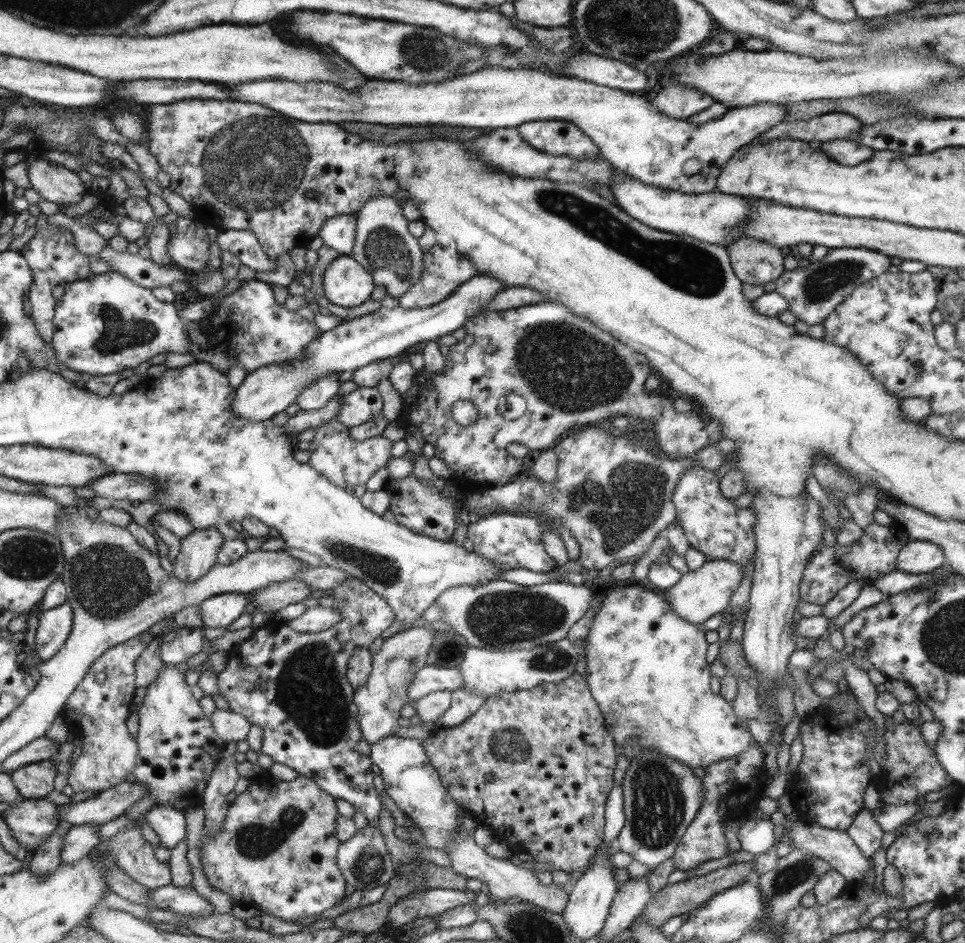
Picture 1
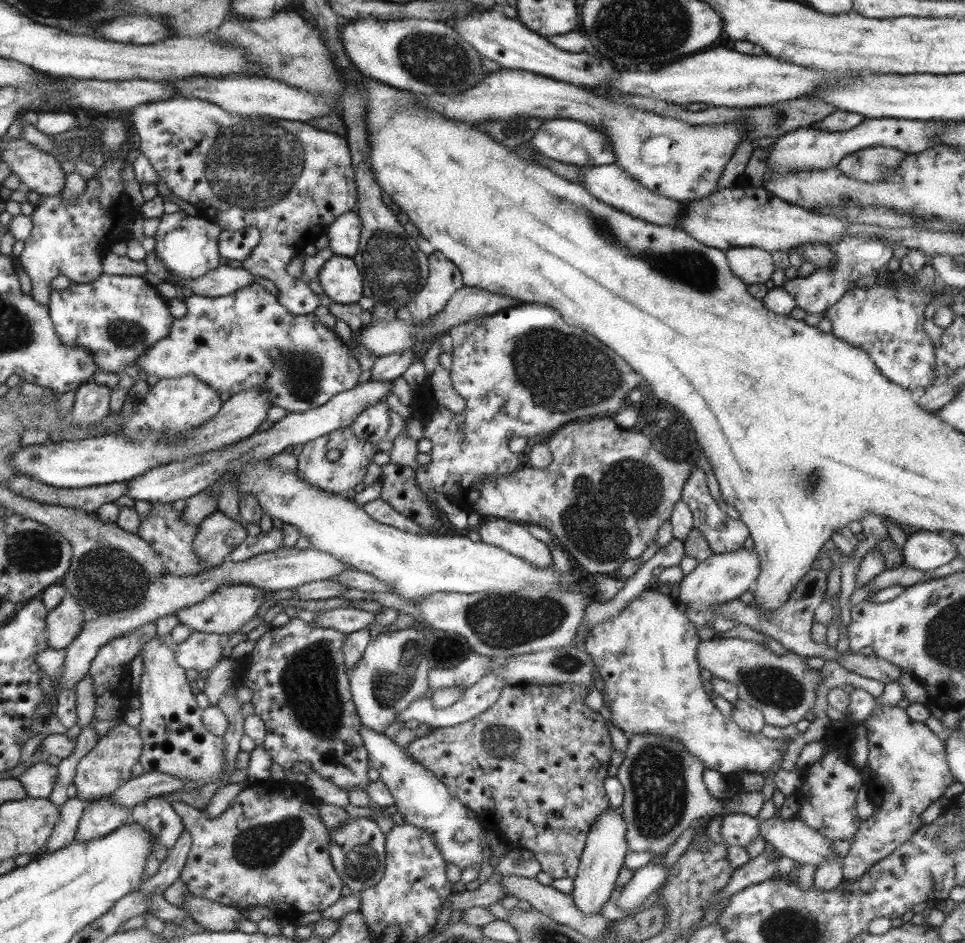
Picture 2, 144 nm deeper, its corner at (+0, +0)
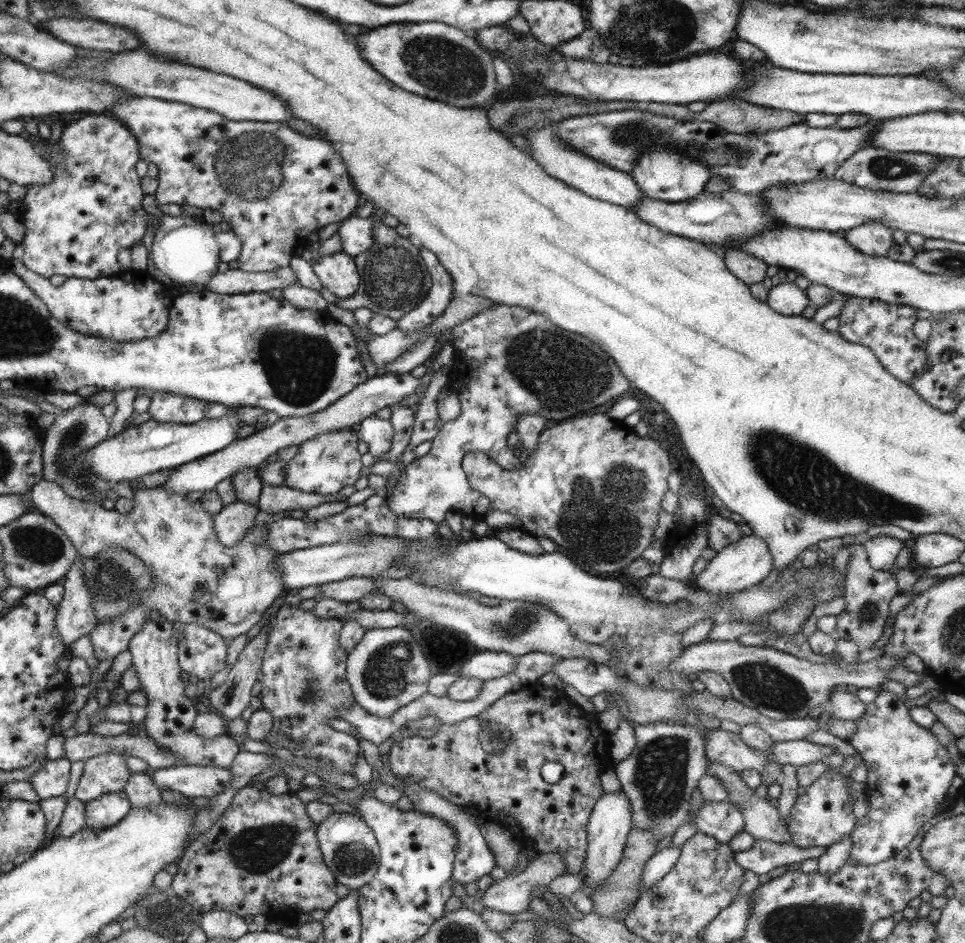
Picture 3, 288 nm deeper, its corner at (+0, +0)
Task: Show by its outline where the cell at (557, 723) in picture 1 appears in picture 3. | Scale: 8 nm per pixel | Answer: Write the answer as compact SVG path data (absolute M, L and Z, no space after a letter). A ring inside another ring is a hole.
M533 688L533 690L519 690L519 692L513 692L513 694L505 694L501 696L499 700L495 700L493 704L489 704L483 712L479 712L479 716L473 716L473 718L465 718L461 722L455 722L455 724L441 724L441 728L437 730L437 734L433 738L421 738L421 736L409 736L409 738L399 738L395 744L391 744L391 750L389 750L389 768L395 776L399 778L405 778L409 782L417 782L419 786L427 788L429 792L437 792L439 796L443 796L447 802L455 804L455 806L467 806L467 808L475 808L477 810L477 816L485 818L485 820L491 820L491 822L499 822L503 824L521 844L535 844L535 854L559 854L563 856L565 860L565 874L581 874L581 864L585 864L585 858L587 858L587 824L589 824L589 816L591 816L591 810L595 806L595 802L605 794L605 790L601 788L601 782L599 782L599 776L601 772L607 768L607 766L613 766L613 760L609 756L609 744L607 744L607 738L609 734L603 732L599 728L599 724L595 722L593 716L589 716L585 710L577 708L575 704L571 704L571 700L561 692L561 690L547 690L547 688ZM545 762L559 762L565 772L561 776L561 780L557 784L547 784L541 780L539 776L539 768L545 764Z

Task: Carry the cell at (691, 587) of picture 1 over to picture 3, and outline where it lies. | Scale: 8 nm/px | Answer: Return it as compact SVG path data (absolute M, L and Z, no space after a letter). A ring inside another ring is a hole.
M751 534L751 536L743 536L737 542L725 546L723 550L719 550L717 556L707 564L705 570L699 576L693 576L693 586L697 586L701 592L725 596L725 594L733 594L733 592L741 592L741 590L759 586L761 580L773 568L775 568L773 556L771 556L767 544Z

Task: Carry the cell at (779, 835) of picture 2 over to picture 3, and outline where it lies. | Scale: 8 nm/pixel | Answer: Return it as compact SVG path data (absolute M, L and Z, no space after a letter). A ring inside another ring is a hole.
M703 756L703 764L705 764L705 774L711 774L713 778L717 778L717 782L725 788L727 792L727 802L729 804L737 804L739 806L739 812L743 816L743 832L749 832L755 840L771 840L771 842L777 842L777 844L791 844L791 834L785 826L785 820L779 818L777 810L773 806L769 806L769 802L765 802L763 798L757 798L753 794L753 788L749 788L743 778L739 776L739 772L735 772L733 768L727 768L719 762L709 762L707 756Z

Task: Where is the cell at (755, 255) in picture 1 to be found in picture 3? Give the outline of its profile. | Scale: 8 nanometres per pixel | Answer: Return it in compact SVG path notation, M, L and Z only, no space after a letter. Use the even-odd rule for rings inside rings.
M731 248L727 252L721 252L721 258L725 260L727 270L733 276L737 276L741 282L745 282L747 286L759 284L765 278L765 270L769 268L765 262L749 256L747 252L735 250L735 248Z

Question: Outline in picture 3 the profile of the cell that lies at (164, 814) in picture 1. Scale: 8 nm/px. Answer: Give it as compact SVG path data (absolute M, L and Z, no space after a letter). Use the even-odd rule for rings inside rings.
M151 772L131 774L129 782L123 788L125 802L131 804L131 808L151 808L161 802L159 798L159 786L153 782Z

